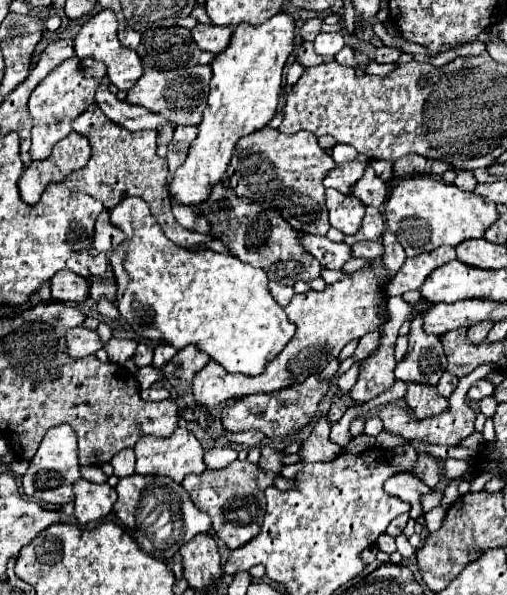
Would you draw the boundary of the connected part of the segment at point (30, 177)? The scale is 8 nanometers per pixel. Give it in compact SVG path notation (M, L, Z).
M70 133L58 141L50 159L34 161L30 169L24 169L20 179L20 197L28 205L36 205L50 183L62 183L68 173L82 169L90 159L88 139L78 133Z

